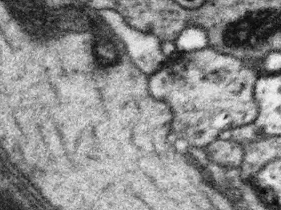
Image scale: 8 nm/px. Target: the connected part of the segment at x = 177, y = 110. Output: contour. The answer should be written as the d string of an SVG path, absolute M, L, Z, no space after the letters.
M207 47L169 59L165 67L149 77L149 93L171 106L173 133L205 149L225 130L251 123L257 117L259 106L253 91L260 75L247 67L244 60Z

